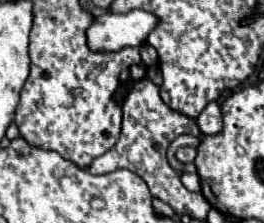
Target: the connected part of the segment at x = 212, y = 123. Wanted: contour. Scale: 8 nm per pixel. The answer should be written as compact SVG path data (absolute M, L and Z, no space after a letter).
M210 102L204 108L204 112L198 116L196 124L204 134L220 134L220 130L222 130L222 114L220 114L218 104Z

